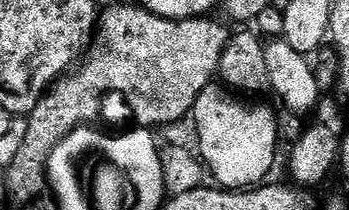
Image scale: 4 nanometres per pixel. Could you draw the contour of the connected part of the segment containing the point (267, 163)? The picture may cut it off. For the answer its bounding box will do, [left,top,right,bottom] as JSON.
[193,83,279,191]

